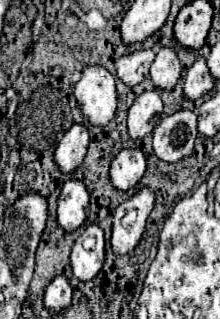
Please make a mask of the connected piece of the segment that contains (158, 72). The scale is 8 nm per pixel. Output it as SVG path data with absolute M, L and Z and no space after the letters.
M169 46L161 48L155 56L155 62L151 64L151 80L153 84L159 88L159 90L165 90L165 88L173 88L175 82L179 80L179 74L181 74L181 62L177 58L177 52Z

